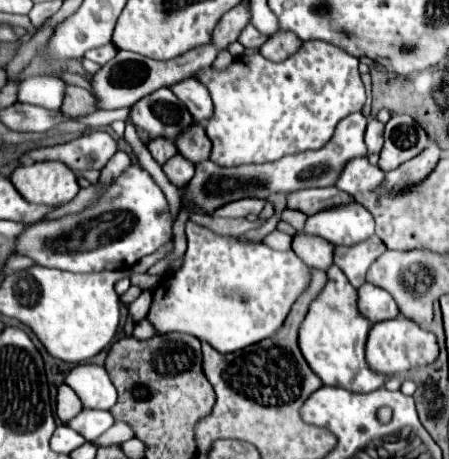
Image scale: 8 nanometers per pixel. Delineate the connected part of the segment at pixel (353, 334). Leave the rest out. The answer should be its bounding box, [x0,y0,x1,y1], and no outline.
[299,265,391,393]

